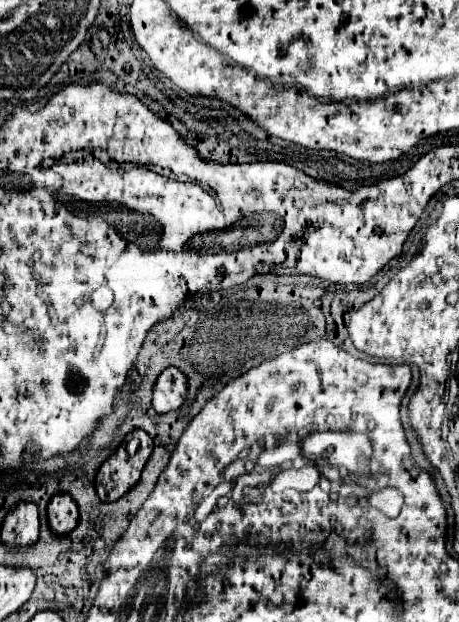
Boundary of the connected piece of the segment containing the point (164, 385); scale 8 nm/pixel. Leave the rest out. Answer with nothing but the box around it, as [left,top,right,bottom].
[153,366,187,414]

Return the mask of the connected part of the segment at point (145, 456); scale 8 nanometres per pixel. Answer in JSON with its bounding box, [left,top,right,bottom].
[95,430,153,502]

